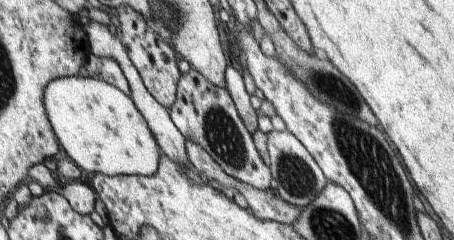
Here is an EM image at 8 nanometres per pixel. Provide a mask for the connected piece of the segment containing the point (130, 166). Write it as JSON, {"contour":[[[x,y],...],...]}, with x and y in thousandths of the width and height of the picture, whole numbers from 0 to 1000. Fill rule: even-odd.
{"contour":[[[189,304],[126,325],[104,363],[97,408],[130,596],[178,713],[233,733],[348,721],[355,617],[302,433],[262,367]]]}

